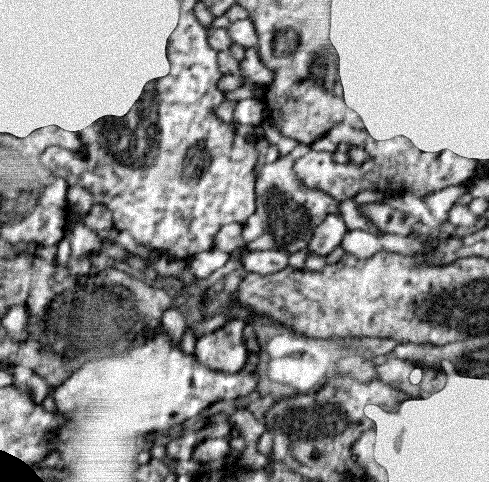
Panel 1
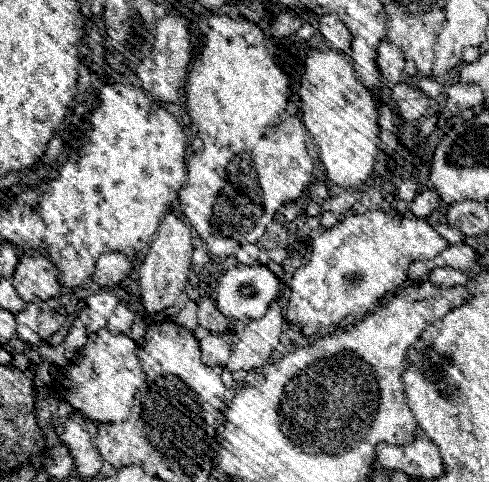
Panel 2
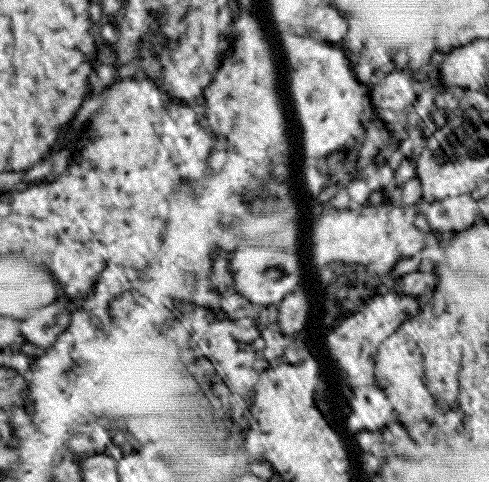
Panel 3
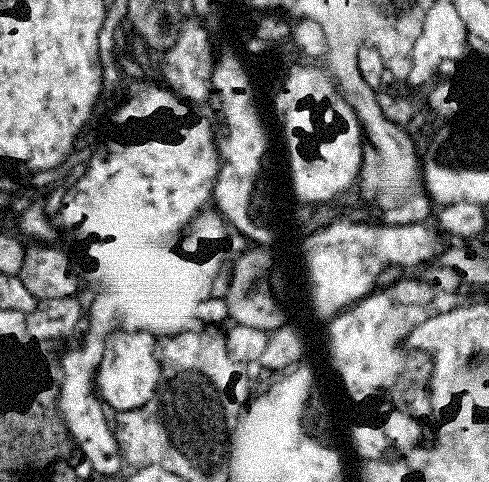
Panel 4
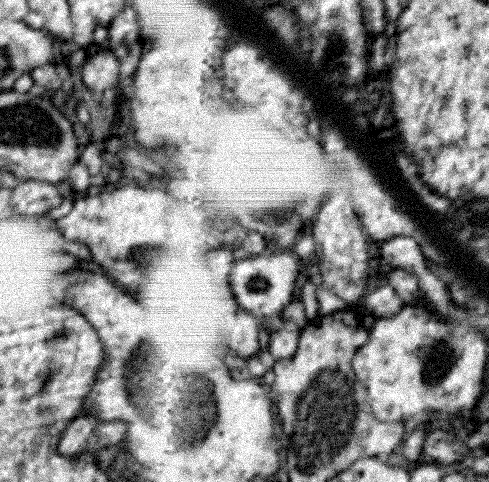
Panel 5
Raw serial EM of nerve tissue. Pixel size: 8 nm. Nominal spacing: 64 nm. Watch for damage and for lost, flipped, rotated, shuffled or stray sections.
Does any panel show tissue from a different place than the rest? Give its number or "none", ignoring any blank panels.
1

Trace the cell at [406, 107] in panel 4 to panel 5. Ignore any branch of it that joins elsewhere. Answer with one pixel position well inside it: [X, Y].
[100, 72]

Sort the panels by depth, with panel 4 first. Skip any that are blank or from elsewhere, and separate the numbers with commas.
4, 2, 5, 3

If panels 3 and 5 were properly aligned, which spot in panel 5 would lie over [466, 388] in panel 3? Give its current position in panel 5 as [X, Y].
[17, 377]

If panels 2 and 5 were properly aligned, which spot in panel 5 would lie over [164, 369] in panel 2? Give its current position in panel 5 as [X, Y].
[336, 363]

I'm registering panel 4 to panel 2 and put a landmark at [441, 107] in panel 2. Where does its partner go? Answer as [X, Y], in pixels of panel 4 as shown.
[422, 113]

